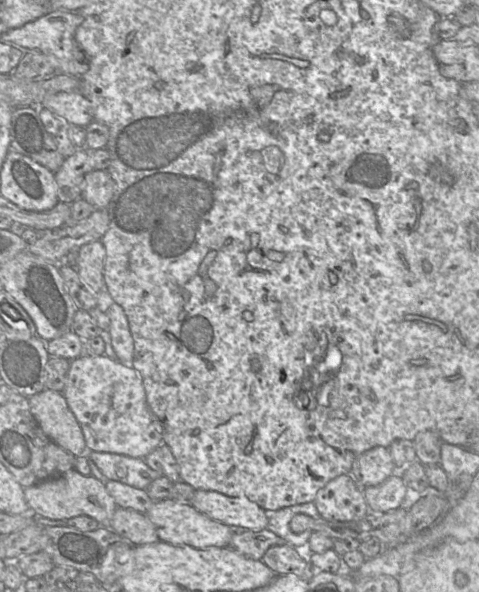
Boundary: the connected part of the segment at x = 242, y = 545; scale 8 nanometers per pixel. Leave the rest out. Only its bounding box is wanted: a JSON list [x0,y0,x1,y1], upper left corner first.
[229,528,289,560]

